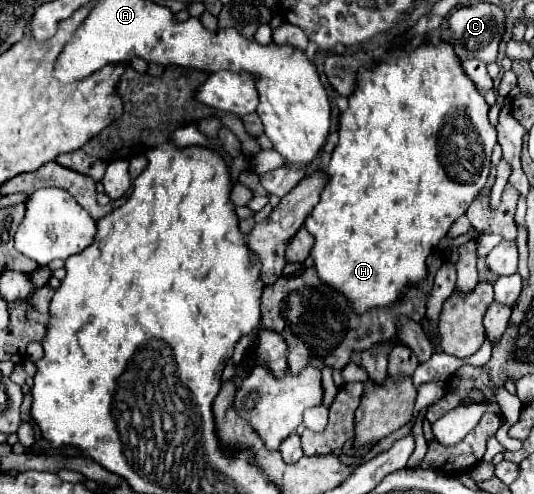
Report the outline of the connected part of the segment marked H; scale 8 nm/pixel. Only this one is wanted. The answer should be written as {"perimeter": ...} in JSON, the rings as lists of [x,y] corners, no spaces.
{"perimeter":[[[440,42],[438,46],[430,46],[430,44],[418,46],[416,50],[392,48],[388,52],[386,60],[378,60],[376,68],[372,68],[372,70],[360,68],[358,86],[352,92],[352,96],[350,96],[348,110],[340,114],[340,140],[338,140],[338,146],[336,146],[336,150],[332,154],[332,160],[330,160],[328,168],[326,168],[326,172],[330,176],[330,182],[322,190],[322,196],[320,196],[320,202],[316,204],[316,208],[308,214],[308,220],[304,220],[304,228],[316,240],[314,246],[312,246],[310,256],[314,260],[318,278],[326,286],[340,292],[346,298],[346,302],[350,304],[350,308],[358,316],[362,316],[362,314],[366,314],[366,312],[370,312],[374,308],[388,308],[388,306],[400,302],[406,296],[408,286],[420,284],[420,282],[426,280],[426,276],[428,276],[426,258],[434,252],[434,248],[446,236],[446,232],[454,224],[454,220],[464,216],[466,208],[474,202],[480,188],[488,180],[492,146],[496,144],[496,130],[488,122],[488,104],[486,104],[484,96],[476,90],[472,80],[464,74],[462,66],[460,66],[460,60],[456,60],[456,54],[452,52],[452,46],[446,44],[446,42]]]}

